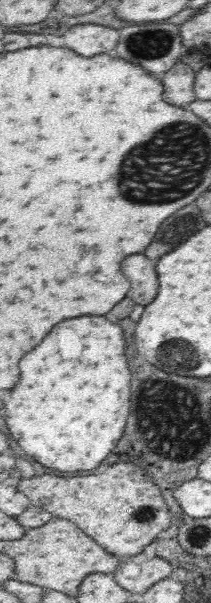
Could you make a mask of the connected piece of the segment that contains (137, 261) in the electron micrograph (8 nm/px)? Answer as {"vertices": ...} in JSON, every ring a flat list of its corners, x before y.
{"vertices":[[137,253,127,257,121,269,131,283,131,291,127,297,131,297,135,303,139,303,139,309,143,309,143,305,149,305,157,297,157,289,159,289,153,261]]}

